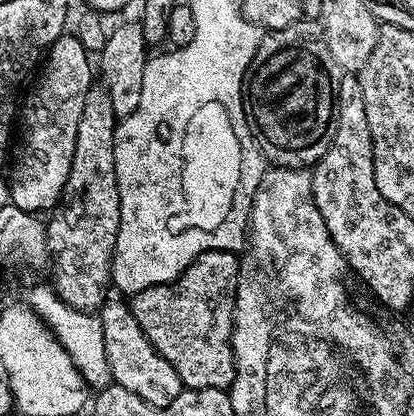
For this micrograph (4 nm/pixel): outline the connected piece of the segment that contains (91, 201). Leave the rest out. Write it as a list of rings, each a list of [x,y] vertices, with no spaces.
[[[94,87],[89,89],[87,91],[87,99],[83,99],[83,116],[79,118],[79,131],[75,135],[75,155],[71,155],[71,175],[67,175],[67,183],[63,187],[63,195],[60,202],[57,208],[52,210],[50,217],[53,218],[48,218],[45,226],[51,258],[51,270],[53,269],[52,289],[63,303],[89,314],[96,314],[101,306],[105,304],[110,296],[109,289],[111,290],[113,279],[113,248],[115,247],[115,239],[119,235],[119,179],[115,175],[115,139],[113,138],[113,132],[117,129],[118,120],[119,118],[115,115],[111,104],[111,95],[107,95],[105,88]]]

